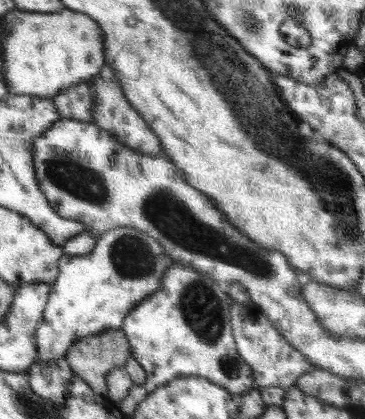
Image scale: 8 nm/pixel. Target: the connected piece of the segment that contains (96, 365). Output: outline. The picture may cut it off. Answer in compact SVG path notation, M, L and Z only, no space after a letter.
M111 329L103 333L82 337L80 340L73 342L69 346L68 354L65 354L65 359L72 373L85 380L91 389L105 396L109 395L106 375L113 369L123 367L131 357L131 346L122 329Z

